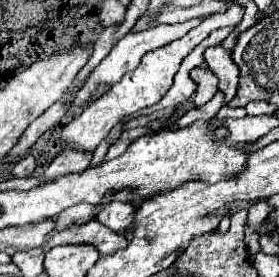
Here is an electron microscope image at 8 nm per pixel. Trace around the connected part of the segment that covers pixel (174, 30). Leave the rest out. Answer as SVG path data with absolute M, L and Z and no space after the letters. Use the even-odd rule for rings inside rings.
M194 18L194 20L188 20L188 22L184 22L184 24L160 24L160 26L154 26L154 28L146 28L146 30L140 30L140 32L130 32L130 34L126 34L126 36L110 50L110 54L88 74L88 78L84 80L84 84L72 94L66 112L68 112L68 114L74 114L74 112L78 112L80 108L84 108L84 106L92 100L92 94L96 92L96 88L118 84L126 72L134 70L134 68L140 64L140 60L142 60L142 56L144 56L146 52L156 50L156 48L160 48L160 46L164 46L164 44L170 44L172 40L184 36L190 28L194 28L194 26L198 26L198 24L200 24L200 20Z

